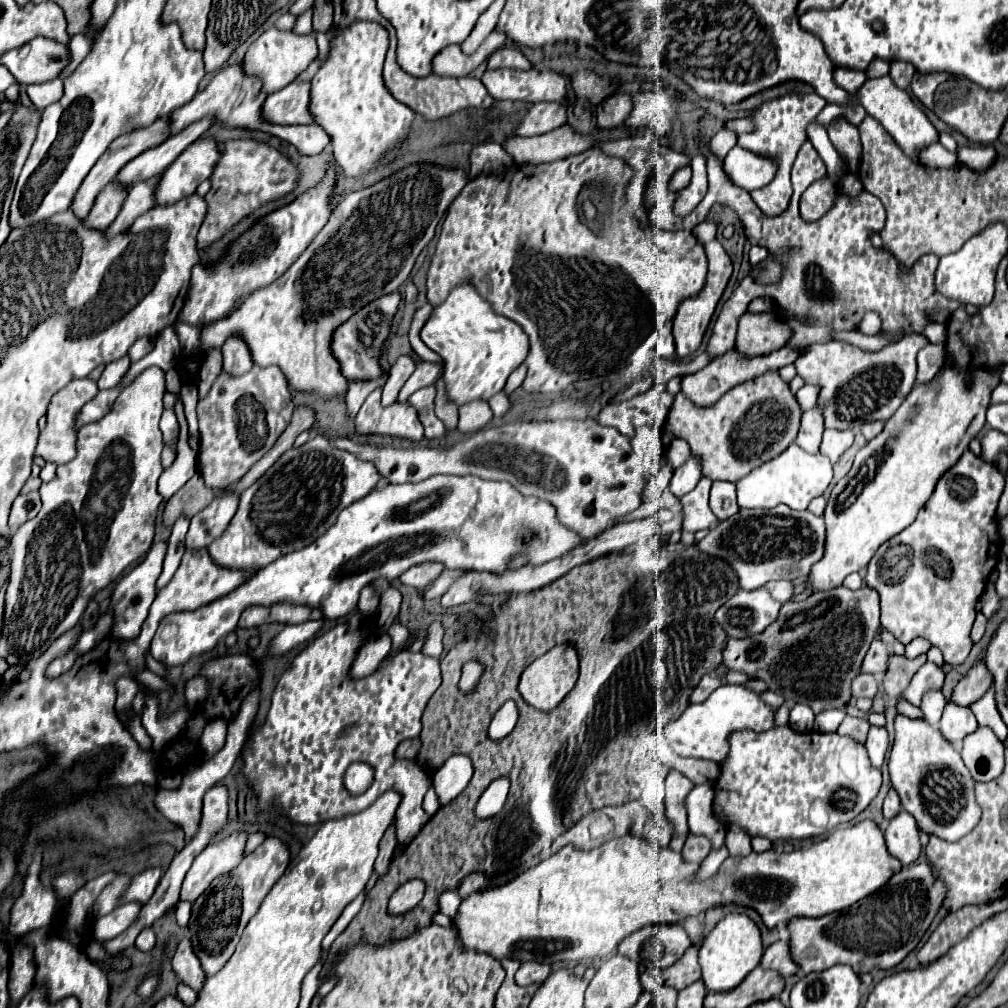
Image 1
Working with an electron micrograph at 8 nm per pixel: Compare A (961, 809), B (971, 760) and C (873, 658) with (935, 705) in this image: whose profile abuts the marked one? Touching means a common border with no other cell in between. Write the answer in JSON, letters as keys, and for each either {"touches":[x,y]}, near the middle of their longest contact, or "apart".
{"A":{"touches":[930,723]},"B":"apart","C":"apart"}

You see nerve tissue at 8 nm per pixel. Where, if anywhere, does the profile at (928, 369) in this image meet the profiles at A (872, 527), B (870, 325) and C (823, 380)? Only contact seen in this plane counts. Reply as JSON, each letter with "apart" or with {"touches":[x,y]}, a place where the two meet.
{"A":{"touches":[927,381]},"B":"apart","C":{"touches":[916,362]}}

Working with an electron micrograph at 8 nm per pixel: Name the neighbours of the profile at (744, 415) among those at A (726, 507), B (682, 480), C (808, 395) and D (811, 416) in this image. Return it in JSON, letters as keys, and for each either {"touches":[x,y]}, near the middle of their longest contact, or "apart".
{"A":{"touches":[724,480]},"B":{"touches":[701,461]},"C":{"touches":[798,402]},"D":{"touches":[798,426]}}

